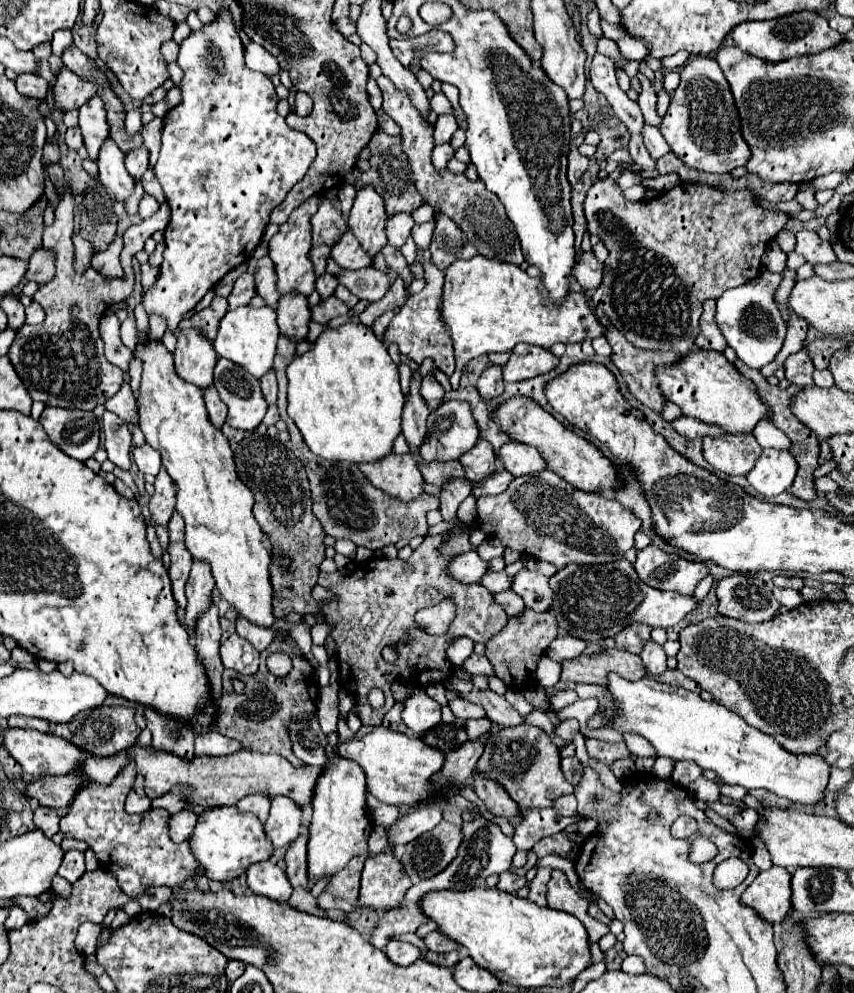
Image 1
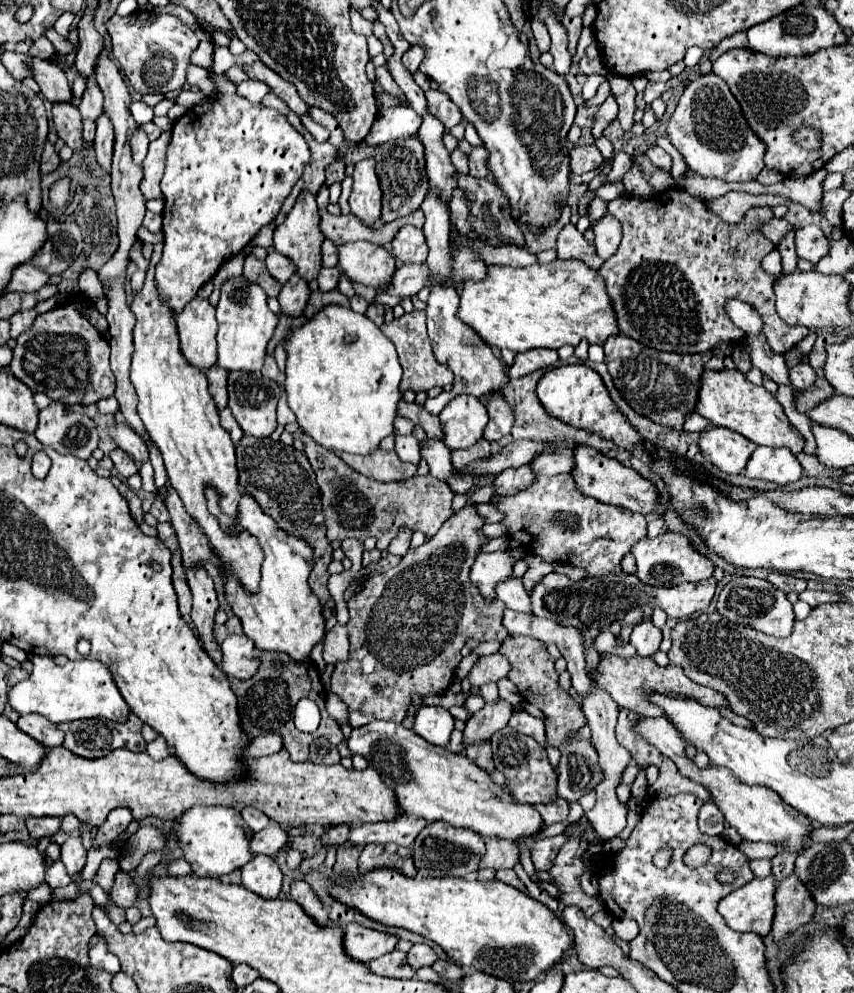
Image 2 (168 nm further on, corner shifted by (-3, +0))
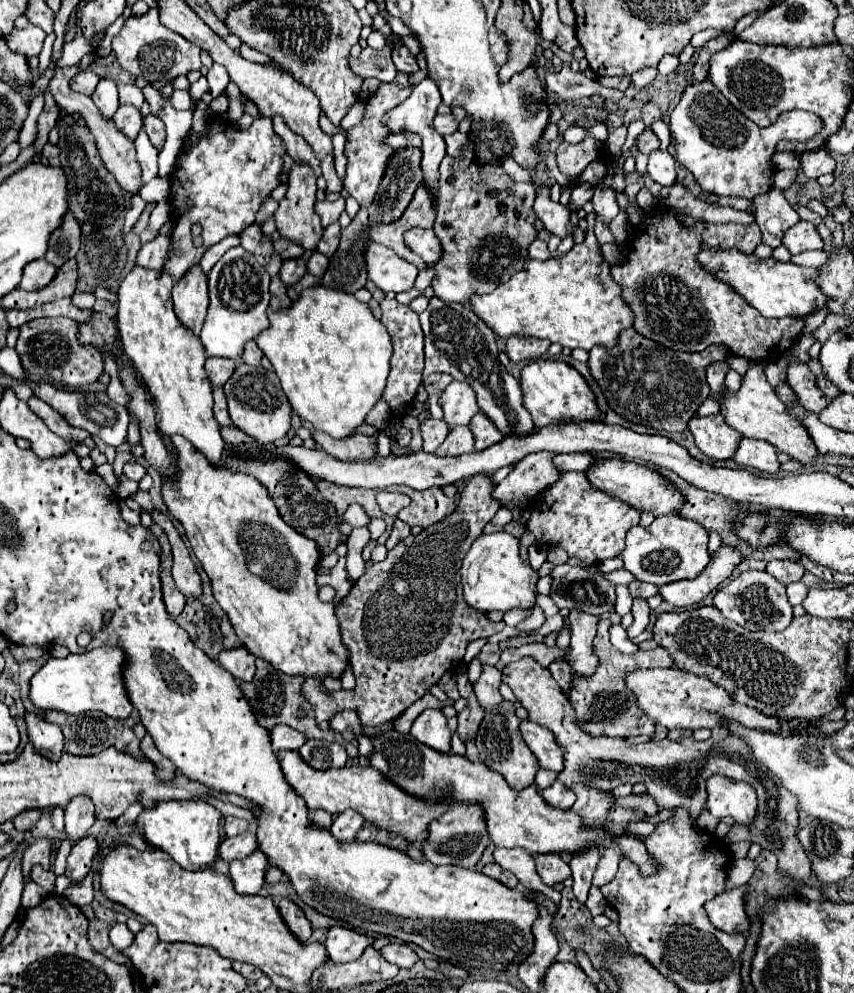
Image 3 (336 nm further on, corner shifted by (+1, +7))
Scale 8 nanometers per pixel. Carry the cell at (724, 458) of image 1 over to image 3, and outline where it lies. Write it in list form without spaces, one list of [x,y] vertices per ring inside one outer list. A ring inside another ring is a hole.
[[[722,414],[694,416],[688,422],[696,446],[712,460],[728,460],[734,456],[740,432],[724,422]]]

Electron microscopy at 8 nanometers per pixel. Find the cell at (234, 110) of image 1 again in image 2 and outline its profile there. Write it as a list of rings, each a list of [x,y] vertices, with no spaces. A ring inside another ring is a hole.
[[[212,67],[206,71],[216,87],[216,95],[206,97],[174,121],[162,177],[164,253],[156,265],[156,287],[162,303],[174,311],[182,311],[226,261],[240,255],[258,231],[274,221],[284,199],[310,161],[310,147],[304,135],[298,133],[284,115],[262,103],[250,103],[240,97],[236,93],[236,83],[232,83],[226,73],[216,73]]]

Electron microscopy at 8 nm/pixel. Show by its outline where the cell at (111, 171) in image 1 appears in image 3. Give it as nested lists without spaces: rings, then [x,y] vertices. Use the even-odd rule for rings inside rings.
[[[102,78],[92,94],[94,104],[98,106],[98,110],[106,116],[112,118],[114,112],[118,110],[118,90],[116,90],[116,82],[114,80],[106,80]]]

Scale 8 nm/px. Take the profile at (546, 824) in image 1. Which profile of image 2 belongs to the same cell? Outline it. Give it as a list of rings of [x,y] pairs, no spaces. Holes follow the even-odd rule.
[[[556,799],[548,805],[536,805],[534,807],[540,815],[544,825],[554,825],[554,823],[566,823],[568,813],[570,813],[570,805],[564,799]]]

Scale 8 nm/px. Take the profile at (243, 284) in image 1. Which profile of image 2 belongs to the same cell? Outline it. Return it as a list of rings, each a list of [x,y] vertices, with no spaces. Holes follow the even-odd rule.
[[[248,255],[246,263],[244,263],[244,275],[246,275],[246,279],[250,279],[250,283],[260,283],[260,287],[268,293],[268,297],[278,297],[280,285],[266,271],[264,261],[258,261],[258,259]]]

